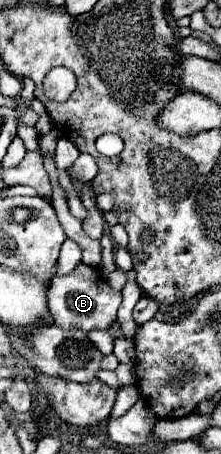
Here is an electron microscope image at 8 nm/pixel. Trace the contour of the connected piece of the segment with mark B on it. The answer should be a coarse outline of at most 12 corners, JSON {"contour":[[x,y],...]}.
{"contour":[[78,264],[52,278],[48,308],[60,328],[110,328],[122,292]]}

